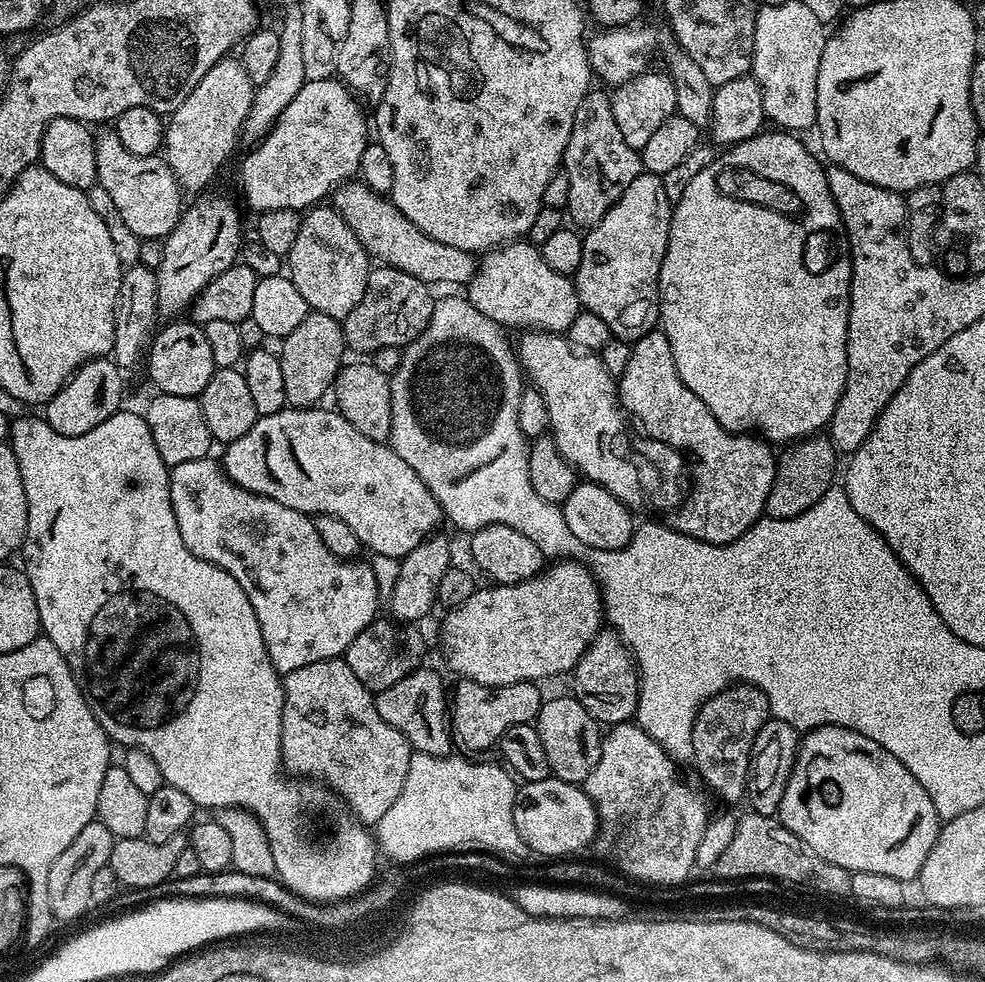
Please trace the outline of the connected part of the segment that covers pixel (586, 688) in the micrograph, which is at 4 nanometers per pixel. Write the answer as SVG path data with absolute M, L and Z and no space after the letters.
M601 630L589 642L582 658L570 673L571 691L578 702L590 710L590 714L601 725L611 726L631 721L636 714L636 703L640 693L640 674L636 662L624 639L615 630Z

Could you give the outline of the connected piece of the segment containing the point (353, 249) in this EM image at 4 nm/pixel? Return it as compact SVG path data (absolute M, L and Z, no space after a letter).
M313 206L301 215L298 238L286 257L286 275L294 282L298 294L306 298L311 311L330 314L330 318L342 322L362 302L369 271L368 251L335 207Z

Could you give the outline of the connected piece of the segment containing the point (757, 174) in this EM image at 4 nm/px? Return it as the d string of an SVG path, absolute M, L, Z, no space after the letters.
M783 130L768 131L761 131L760 135L751 136L749 140L743 140L742 143L731 145L727 150L721 151L724 153L717 160L712 160L705 168L698 169L689 178L688 185L681 190L680 201L677 199L672 209L670 238L668 239L666 254L662 258L662 266L660 267L660 319L658 324L666 334L666 338L670 338L670 350L674 350L674 366L678 366L678 374L682 378L682 382L686 382L686 386L690 390L694 390L694 394L698 394L698 398L702 398L702 402L706 402L706 410L710 410L714 414L714 418L718 418L718 422L722 427L736 430L739 429L740 423L744 420L763 420L776 426L775 443L784 446L789 442L803 440L819 433L821 430L827 429L828 423L830 423L834 414L834 406L838 406L838 398L842 398L842 390L846 386L846 374L848 373L846 338L848 337L848 295L852 285L852 252L848 249L848 231L844 229L840 211L830 194L830 186L826 182L825 165L822 166L816 161L815 154L800 141L803 139L799 135Z

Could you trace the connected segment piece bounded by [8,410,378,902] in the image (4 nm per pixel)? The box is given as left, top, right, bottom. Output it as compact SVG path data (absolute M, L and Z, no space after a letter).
M121 410L106 418L106 422L98 422L94 430L86 430L86 434L77 436L58 434L58 430L50 427L47 420L36 416L20 415L11 421L8 429L8 440L12 453L18 458L18 470L22 470L22 486L26 490L28 503L22 570L27 574L30 590L34 590L34 598L38 602L43 635L54 642L54 646L58 646L94 718L98 718L104 727L109 741L117 745L124 744L125 749L146 750L146 754L158 762L164 783L178 786L178 790L184 791L196 803L197 809L219 810L227 806L239 806L253 812L268 834L276 867L275 875L297 896L309 902L343 902L361 895L373 883L378 872L378 840L357 817L347 811L340 812L338 797L327 784L311 778L293 778L285 773L280 763L284 681L281 673L270 662L270 654L262 638L262 626L258 626L258 614L254 614L254 606L250 606L246 590L242 590L242 586L238 586L238 582L234 582L226 570L186 550L186 542L182 542L178 518L174 518L174 506L170 502L170 468L162 462L162 454L158 454L158 446L154 446L154 438L150 438L150 426L143 415L139 411Z

